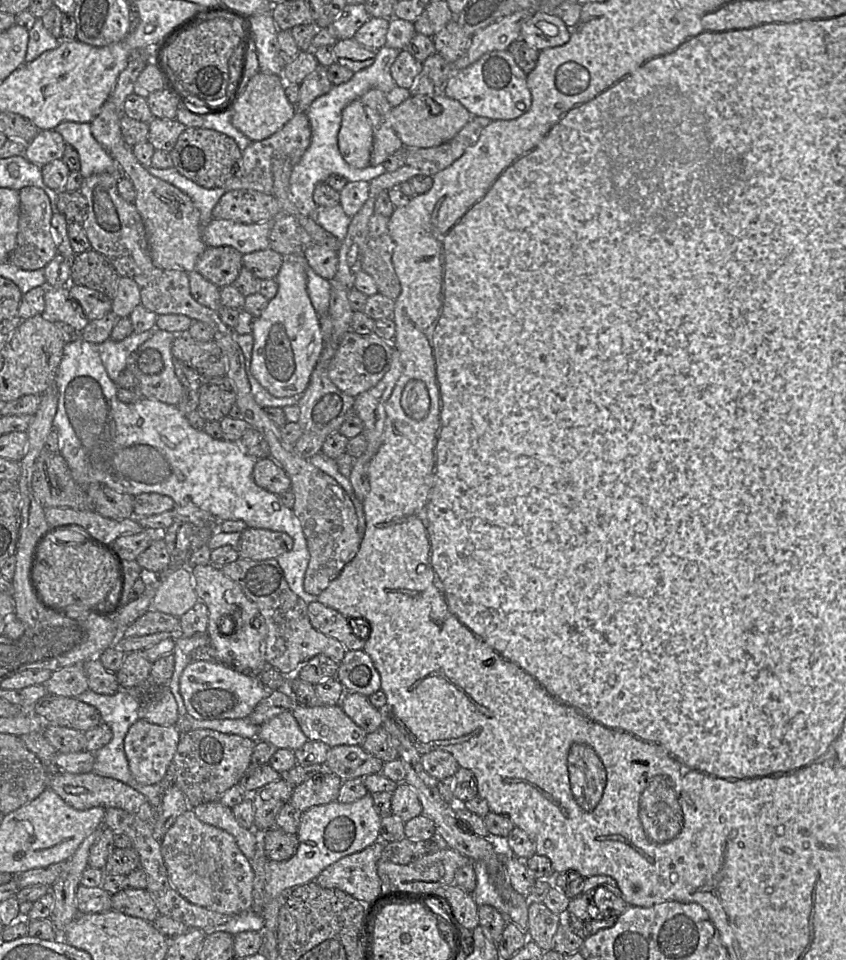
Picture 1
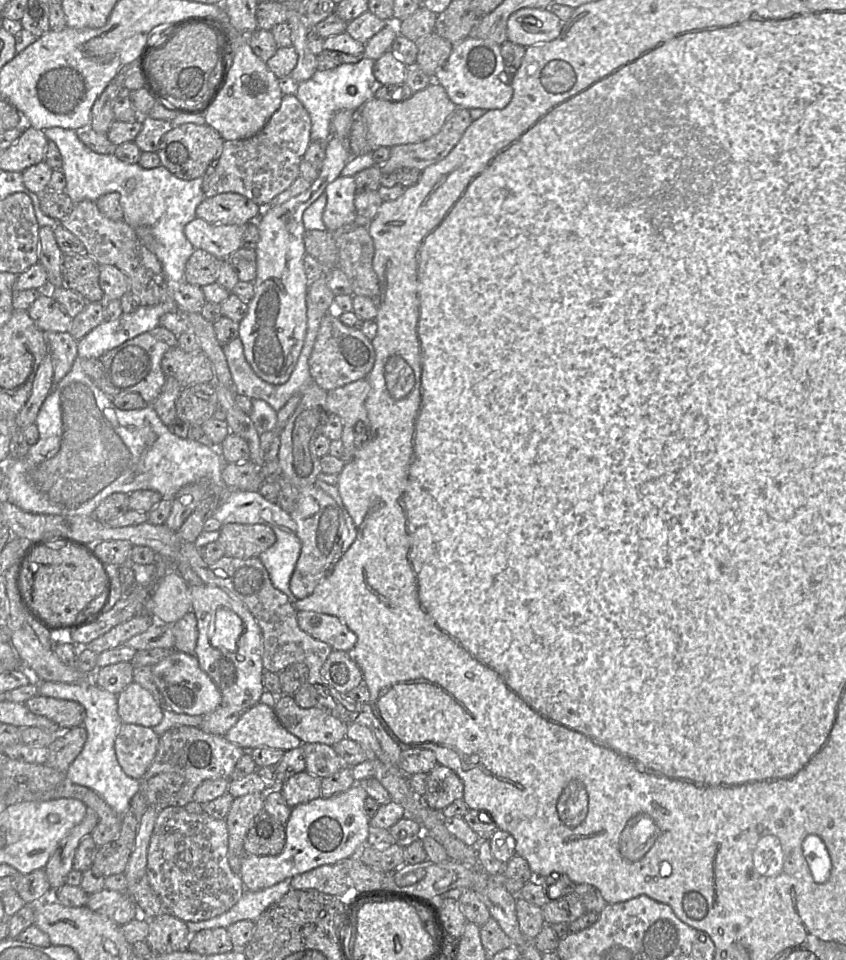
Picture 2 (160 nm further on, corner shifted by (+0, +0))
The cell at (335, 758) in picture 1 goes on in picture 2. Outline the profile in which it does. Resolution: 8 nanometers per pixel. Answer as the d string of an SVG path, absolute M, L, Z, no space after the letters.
M302 743L301 748L306 763L305 772L321 779L331 776L342 769L351 768L329 745Z

